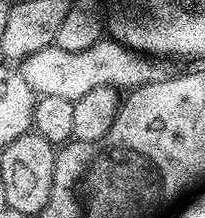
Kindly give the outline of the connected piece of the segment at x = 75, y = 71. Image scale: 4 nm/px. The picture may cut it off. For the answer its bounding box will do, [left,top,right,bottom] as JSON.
[19,37,171,100]

